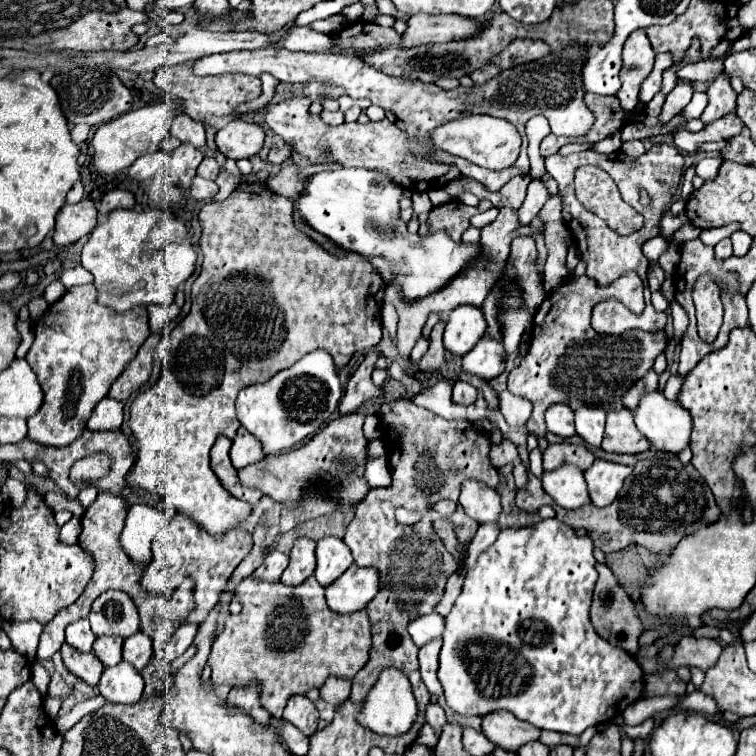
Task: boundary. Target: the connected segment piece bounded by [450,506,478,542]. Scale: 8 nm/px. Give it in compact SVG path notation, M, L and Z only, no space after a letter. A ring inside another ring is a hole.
M458 506L456 512L450 516L450 522L454 524L454 528L456 528L456 536L458 536L460 542L468 542L468 540L472 540L472 536L474 536L476 530L478 530L478 524L476 524L474 520L470 520L470 516L466 516L464 510L462 510L460 506Z

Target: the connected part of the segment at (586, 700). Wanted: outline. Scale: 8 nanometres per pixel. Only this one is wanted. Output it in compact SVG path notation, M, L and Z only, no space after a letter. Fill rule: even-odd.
M552 518L552 520L542 520L542 522L538 522L534 526L526 526L526 528L504 528L500 532L498 540L486 552L482 552L478 556L476 566L466 572L462 594L456 598L452 612L444 618L446 628L444 628L444 644L442 644L440 658L438 658L438 680L444 688L446 704L454 712L458 712L462 716L484 716L488 712L508 710L518 720L524 720L540 730L554 730L554 732L562 732L562 734L580 736L590 726L598 726L598 724L614 720L616 716L620 716L624 712L626 706L630 706L632 702L636 702L642 696L644 674L642 674L642 668L638 666L638 662L630 654L624 654L624 650L620 650L620 648L608 644L604 638L600 638L590 624L588 596L592 596L594 584L598 580L598 572L594 568L596 560L594 560L592 550L594 550L592 540L588 540L586 536L576 536L576 532L570 526Z

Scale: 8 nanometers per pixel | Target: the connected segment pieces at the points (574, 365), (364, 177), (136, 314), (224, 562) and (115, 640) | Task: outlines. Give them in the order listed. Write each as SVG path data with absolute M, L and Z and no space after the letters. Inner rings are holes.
M626 272L620 278L616 278L612 284L608 286L598 286L596 280L588 278L588 276L572 276L564 283L562 294L552 294L550 298L546 298L540 308L534 314L534 326L532 326L532 342L530 342L530 352L528 356L520 362L518 368L514 368L508 376L508 390L516 396L522 396L526 400L530 400L534 404L534 412L530 416L530 420L526 422L528 430L532 434L536 434L538 438L544 436L546 426L544 426L544 412L548 406L552 404L568 404L572 410L580 408L580 406L598 406L604 410L612 410L620 406L620 400L624 396L624 392L636 382L640 380L640 376L644 376L658 354L662 354L668 346L668 338L664 332L642 332L642 330L632 330L632 336L622 336L620 340L616 340L614 336L598 336L592 326L590 326L590 312L592 308L608 298L616 298L622 304L628 304L628 308L636 314L640 314L644 310L644 296L642 296L642 280L636 272Z
M342 168L336 172L314 174L306 192L296 200L294 212L312 230L330 238L340 250L356 252L364 258L382 256L390 264L390 282L398 286L404 302L414 302L444 288L450 280L460 276L472 260L482 254L482 248L468 242L456 242L444 231L420 236L408 233L405 223L400 224L402 188L388 176L364 168Z
M92 284L72 286L58 302L48 306L42 318L32 322L32 334L34 342L26 354L26 362L38 376L44 402L42 408L28 418L28 438L44 446L64 448L82 434L82 428L86 426L94 406L108 394L112 382L122 374L126 364L138 354L144 340L150 336L148 312L144 306L136 306L128 312L116 312L96 302L96 288Z
M176 514L170 520L168 528L162 532L162 536L160 538L156 536L156 540L152 542L152 562L144 570L142 586L148 592L170 596L184 578L192 578L196 608L190 612L186 622L202 624L206 620L208 612L218 604L218 598L226 590L226 582L232 576L234 568L252 550L252 544L254 544L252 534L242 526L236 526L236 528L224 532L222 536L212 536L202 526L192 522L190 518Z
M100 636L94 642L94 654L104 666L114 666L122 660L122 642L120 636Z

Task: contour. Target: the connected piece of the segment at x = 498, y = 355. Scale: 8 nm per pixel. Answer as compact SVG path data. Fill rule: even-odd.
M484 336L480 344L468 356L462 358L462 366L466 372L482 378L482 380L494 380L498 378L506 368L506 352L500 340Z

